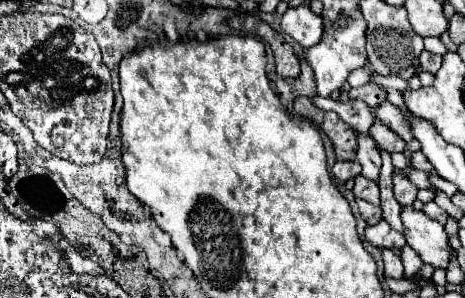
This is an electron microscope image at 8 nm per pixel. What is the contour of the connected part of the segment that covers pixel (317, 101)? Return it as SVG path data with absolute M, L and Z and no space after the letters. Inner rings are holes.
M315 95L311 101L313 101L315 107L319 107L323 111L337 111L339 117L349 127L353 127L361 135L369 137L369 127L375 121L375 117L373 117L371 108L363 100L356 99L348 100L347 103L339 103L339 101L331 99L331 97L323 99L323 97Z

